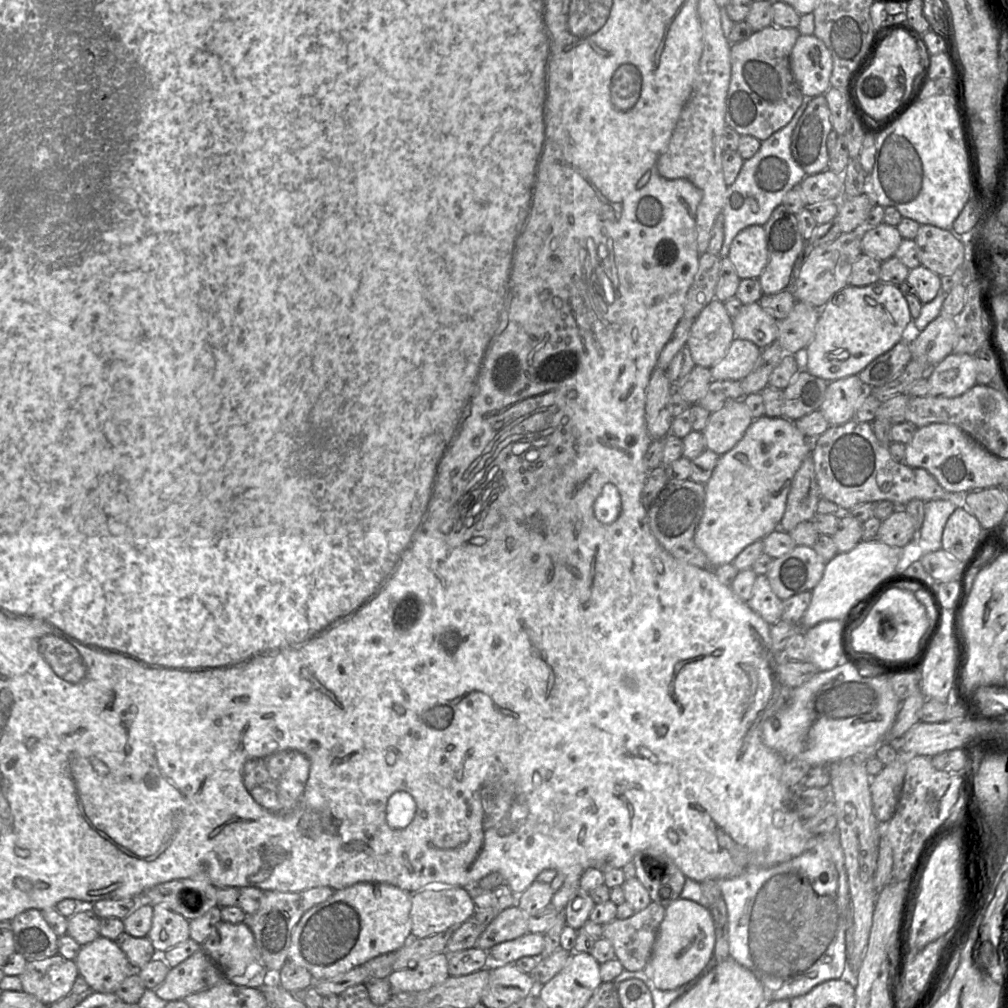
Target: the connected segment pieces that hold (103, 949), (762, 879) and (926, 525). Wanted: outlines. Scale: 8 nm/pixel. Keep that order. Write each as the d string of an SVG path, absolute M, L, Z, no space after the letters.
M99 936L81 947L74 960L91 990L115 993L134 970L115 941Z
M837 827L836 830L815 836L816 844L813 847L789 861L751 870L734 878L716 880L727 907L729 957L750 970L757 977L763 986L765 1003L802 996L825 981L840 979L846 969L845 935L851 924L852 905L844 853Z
M930 500L925 502L924 506L924 520L922 527L919 532L916 531L916 538L910 542L907 547L901 548L908 550L910 556L908 559L911 561L920 560L920 558L929 552L934 552L942 549L942 534L945 527L945 524L954 512L954 510L959 506L958 501L950 500Z

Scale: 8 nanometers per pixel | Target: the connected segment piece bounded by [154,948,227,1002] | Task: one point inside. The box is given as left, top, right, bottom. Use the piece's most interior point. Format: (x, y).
(197, 973)

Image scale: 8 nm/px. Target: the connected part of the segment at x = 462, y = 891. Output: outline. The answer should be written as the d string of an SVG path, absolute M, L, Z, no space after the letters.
M442 886L426 888L412 894L410 910L411 937L425 938L441 932L454 925L460 925L474 916L477 907L465 887Z

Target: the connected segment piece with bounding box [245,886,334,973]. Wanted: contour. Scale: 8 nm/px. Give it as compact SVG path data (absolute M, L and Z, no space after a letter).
M318 886L301 892L264 891L260 907L254 914L247 916L245 923L254 935L269 972L279 973L288 961L292 932L302 915L313 906L327 900L333 892L334 890L327 886Z

